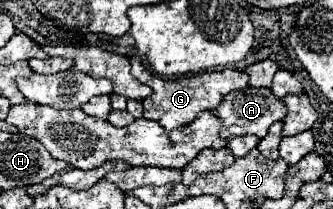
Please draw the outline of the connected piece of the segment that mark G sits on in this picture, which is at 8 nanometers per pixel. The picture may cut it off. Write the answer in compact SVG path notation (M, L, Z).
M224 69L224 71L214 71L214 73L202 71L202 73L186 75L180 79L162 79L162 77L148 79L148 71L142 71L138 79L144 81L148 87L152 87L152 95L142 101L144 117L160 123L164 129L176 129L176 127L188 125L190 121L196 119L200 111L214 109L224 99L224 95L248 85L248 75L238 69Z

